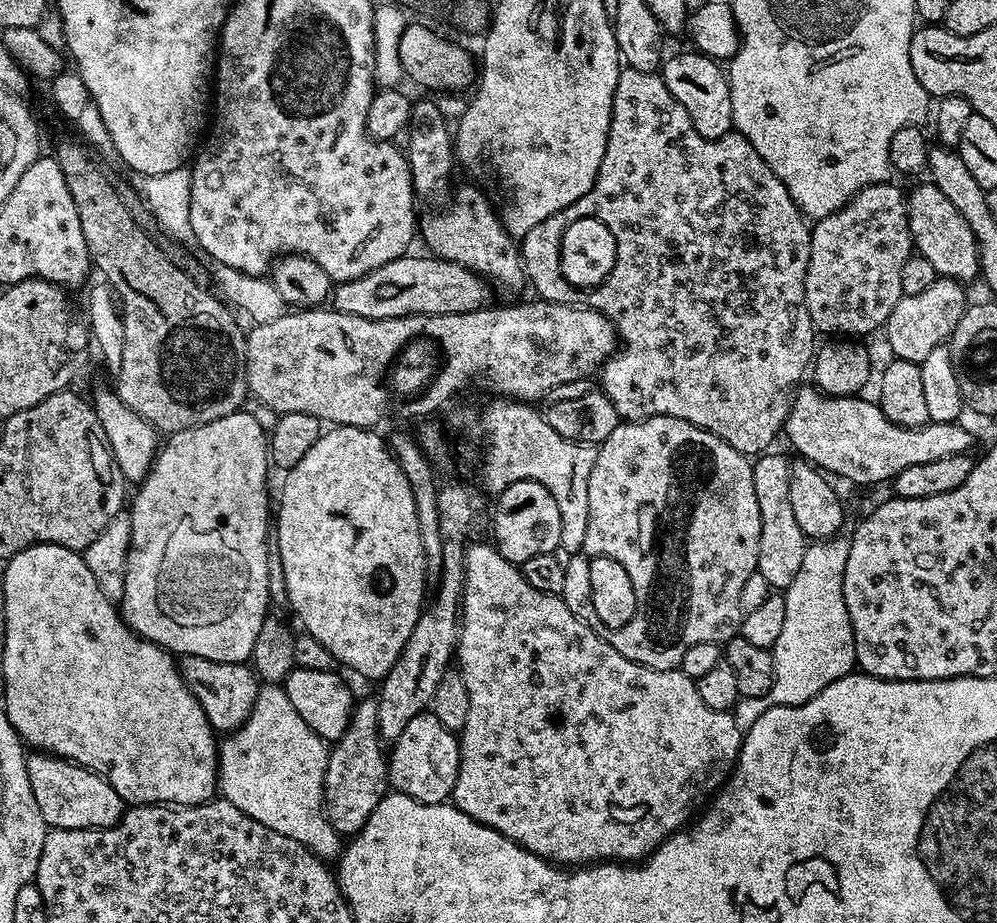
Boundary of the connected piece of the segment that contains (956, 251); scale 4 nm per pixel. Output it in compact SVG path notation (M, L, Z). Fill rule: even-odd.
M924 182L913 192L907 193L908 225L915 251L930 266L934 266L937 277L969 282L977 279L980 270L980 255L976 249L976 239L962 214L950 203L950 198L938 190L931 182Z

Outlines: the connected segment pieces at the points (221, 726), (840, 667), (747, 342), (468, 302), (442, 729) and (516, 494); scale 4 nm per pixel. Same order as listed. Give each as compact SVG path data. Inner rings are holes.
M184 656L179 665L186 686L198 698L206 718L220 734L231 734L250 718L262 684L247 663L214 662L197 656Z
M837 534L830 540L813 540L805 547L802 566L798 566L794 582L790 582L790 586L782 592L786 602L786 619L782 634L778 634L778 642L771 648L776 675L774 686L767 696L737 700L734 715L741 730L754 726L770 705L805 704L826 690L830 682L849 675L857 667L850 614L842 594L849 554L850 539L844 534Z
M625 67L618 78L618 86L612 95L612 121L608 131L606 142L606 154L602 158L602 166L596 175L594 186L578 198L570 206L558 210L558 214L550 214L530 234L526 234L519 245L521 257L524 262L524 274L527 283L537 297L549 300L555 304L578 304L586 308L593 308L600 312L611 324L616 325L616 335L622 341L622 347L613 352L604 361L599 369L599 387L604 389L614 410L619 414L621 421L645 420L651 416L669 416L670 418L682 418L682 422L690 422L718 438L722 442L730 442L734 450L738 450L743 456L755 458L771 449L776 440L776 435L781 435L784 423L788 421L788 411L792 408L794 389L801 383L800 380L809 371L813 363L814 353L818 348L818 333L812 326L812 319L806 310L806 266L810 262L810 242L812 234L809 221L806 219L799 206L790 198L786 186L766 166L762 154L750 146L746 137L733 130L722 138L711 140L702 138L698 130L690 122L690 114L670 94L663 75L656 72L643 72ZM597 220L614 234L616 243L616 257L614 266L603 274L604 281L596 284L590 290L580 290L571 280L564 269L564 235L579 222Z
M431 254L399 256L386 266L378 266L362 278L345 280L335 285L330 304L337 312L349 312L358 318L385 320L403 316L441 316L449 312L473 312L485 307L494 288L477 272L463 268L453 260L442 260Z
M430 710L419 712L398 734L388 756L388 782L403 796L423 804L442 804L451 797L460 769L460 741Z
M519 480L499 493L495 500L496 517L492 520L492 532L496 535L494 547L511 564L523 566L526 558L534 558L534 554L555 553L560 548L562 514L546 486L533 480Z

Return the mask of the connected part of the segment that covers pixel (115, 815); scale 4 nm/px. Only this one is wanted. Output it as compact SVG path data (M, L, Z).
M39 750L29 751L27 758L30 790L34 790L34 802L38 802L38 810L42 810L49 829L109 828L123 818L126 801L100 773Z

